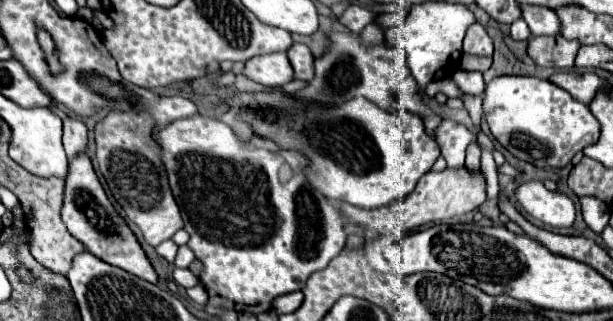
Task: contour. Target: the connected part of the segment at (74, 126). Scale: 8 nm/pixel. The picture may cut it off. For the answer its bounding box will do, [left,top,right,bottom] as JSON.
[64,116,88,158]

